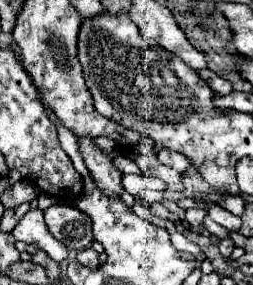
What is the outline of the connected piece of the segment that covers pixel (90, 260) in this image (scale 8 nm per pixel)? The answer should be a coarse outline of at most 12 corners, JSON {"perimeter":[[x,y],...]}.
{"perimeter":[[91,247],[77,255],[77,261],[87,267],[99,265],[99,255]]}

